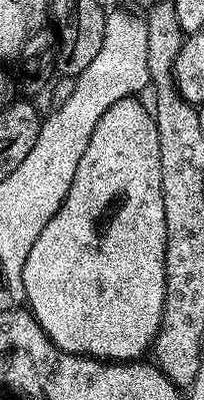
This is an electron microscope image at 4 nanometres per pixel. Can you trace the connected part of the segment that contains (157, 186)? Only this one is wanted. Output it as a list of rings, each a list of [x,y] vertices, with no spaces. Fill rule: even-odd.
[[[136,98],[118,100],[110,106],[94,126],[86,150],[79,159],[78,168],[69,193],[54,218],[42,229],[42,234],[27,255],[22,272],[25,283],[25,301],[43,330],[60,348],[105,359],[139,360],[149,351],[152,337],[159,327],[159,316],[164,296],[164,255],[166,254],[166,210],[162,206],[162,162],[158,150],[158,130],[153,113],[139,104]]]

